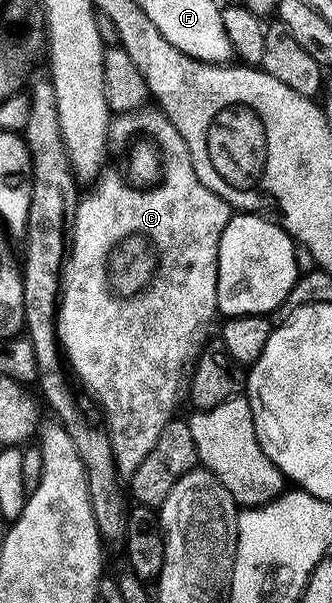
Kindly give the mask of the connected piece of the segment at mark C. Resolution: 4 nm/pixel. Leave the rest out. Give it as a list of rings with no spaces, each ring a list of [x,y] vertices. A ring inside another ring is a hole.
[[[155,109],[147,110],[119,113],[112,118],[107,128],[110,154],[117,157],[117,149],[121,149],[118,158],[129,165],[129,157],[133,157],[137,147],[125,145],[123,139],[137,127],[147,125],[147,129],[159,133],[167,157],[153,151],[157,174],[152,187],[134,187],[135,183],[131,181],[121,185],[121,181],[117,183],[117,173],[109,173],[107,165],[99,173],[95,185],[99,187],[80,198],[69,235],[69,254],[63,268],[57,316],[64,356],[74,378],[95,400],[105,420],[113,445],[115,468],[123,477],[130,477],[141,465],[166,424],[172,420],[181,391],[184,392],[187,385],[189,368],[201,344],[208,338],[207,326],[217,319],[219,246],[221,233],[225,233],[225,225],[233,214],[232,207],[208,187],[197,199],[177,195],[175,173],[185,173],[185,167],[189,167],[190,159],[185,159],[189,145],[185,145],[185,137],[177,133],[166,115]]]

